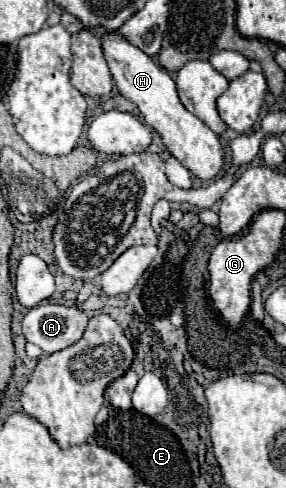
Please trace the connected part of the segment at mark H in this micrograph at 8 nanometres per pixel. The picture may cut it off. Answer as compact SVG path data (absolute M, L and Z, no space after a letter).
M116 31L102 35L102 47L118 91L126 99L130 99L140 109L144 121L152 125L154 131L160 133L172 157L176 157L192 175L196 175L202 181L212 181L216 175L220 175L222 167L226 165L224 147L218 135L180 103L176 93L176 83L172 81L172 77L152 57L132 47Z

